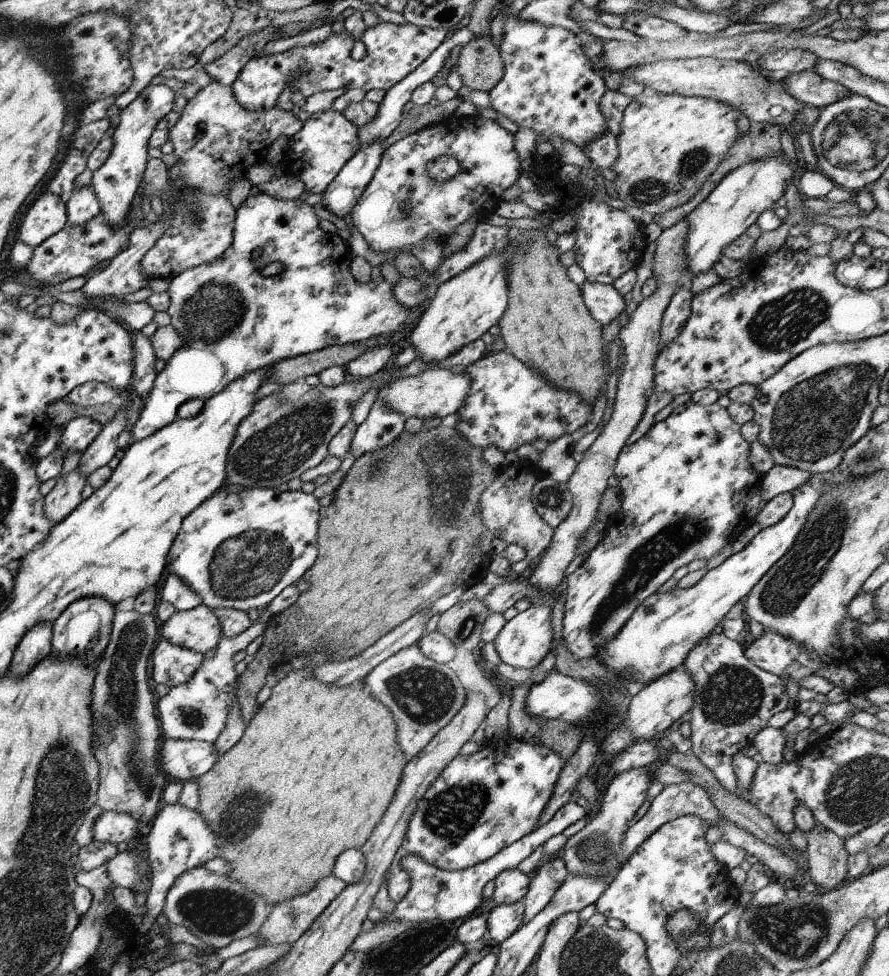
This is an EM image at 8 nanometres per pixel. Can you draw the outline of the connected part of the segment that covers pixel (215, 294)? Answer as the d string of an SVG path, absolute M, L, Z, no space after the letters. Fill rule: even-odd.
M261 192L256 194L256 196L249 196L245 202L242 202L242 206L240 206L236 213L234 236L230 248L226 252L223 252L220 258L216 258L210 264L201 264L196 268L186 269L184 272L176 275L172 278L170 286L168 286L167 292L170 298L170 308L168 308L167 312L171 316L171 325L184 338L184 344L182 348L176 350L174 356L168 362L165 362L164 369L154 379L154 386L150 390L150 396L146 398L140 417L132 427L132 441L142 440L176 420L177 410L185 402L192 399L208 400L215 394L222 392L223 388L226 388L228 384L234 382L234 380L238 380L244 374L256 372L256 370L269 367L278 361L313 353L334 344L356 344L356 342L366 340L366 338L391 337L395 332L404 332L406 327L412 324L410 322L410 309L401 306L394 297L388 297L385 287L373 283L372 280L368 284L356 282L356 278L350 272L352 259L352 254L348 252L346 242L338 234L328 234L328 232L320 229L320 220L314 211L314 207L308 205L303 197L293 200L278 200L278 198L272 198L272 196ZM255 249L262 250L262 255L258 260L252 260L252 252ZM270 262L280 262L284 266L282 272L274 276L262 276L260 270L266 264L270 264Z

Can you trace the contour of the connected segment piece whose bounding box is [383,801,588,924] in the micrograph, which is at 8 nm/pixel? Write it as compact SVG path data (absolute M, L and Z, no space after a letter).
M569 801L544 826L540 826L514 844L503 848L496 856L489 858L486 862L475 864L472 868L466 868L463 871L440 870L431 864L426 864L424 860L420 860L420 856L404 856L400 867L407 871L410 876L410 890L400 902L396 903L394 911L388 913L388 918L384 918L383 924L390 924L394 920L406 920L406 922L412 922L412 924L419 924L433 918L440 918L440 920L448 922L454 922L458 918L466 918L468 914L472 914L482 904L484 900L482 890L490 880L494 880L504 868L517 868L518 864L522 860L526 860L540 844L545 844L552 836L564 832L568 826L578 822L581 818L587 818L586 813L584 807L576 802Z

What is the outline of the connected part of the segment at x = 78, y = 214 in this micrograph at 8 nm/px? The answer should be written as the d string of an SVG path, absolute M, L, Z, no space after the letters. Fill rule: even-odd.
M91 185L74 188L67 201L67 225L86 224L100 214L99 200Z

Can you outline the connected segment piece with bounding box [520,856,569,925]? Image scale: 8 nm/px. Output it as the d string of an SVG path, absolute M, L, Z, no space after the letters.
M560 856L544 859L532 874L529 890L523 898L525 911L520 925L536 916L552 900L558 887L566 880L566 865Z

